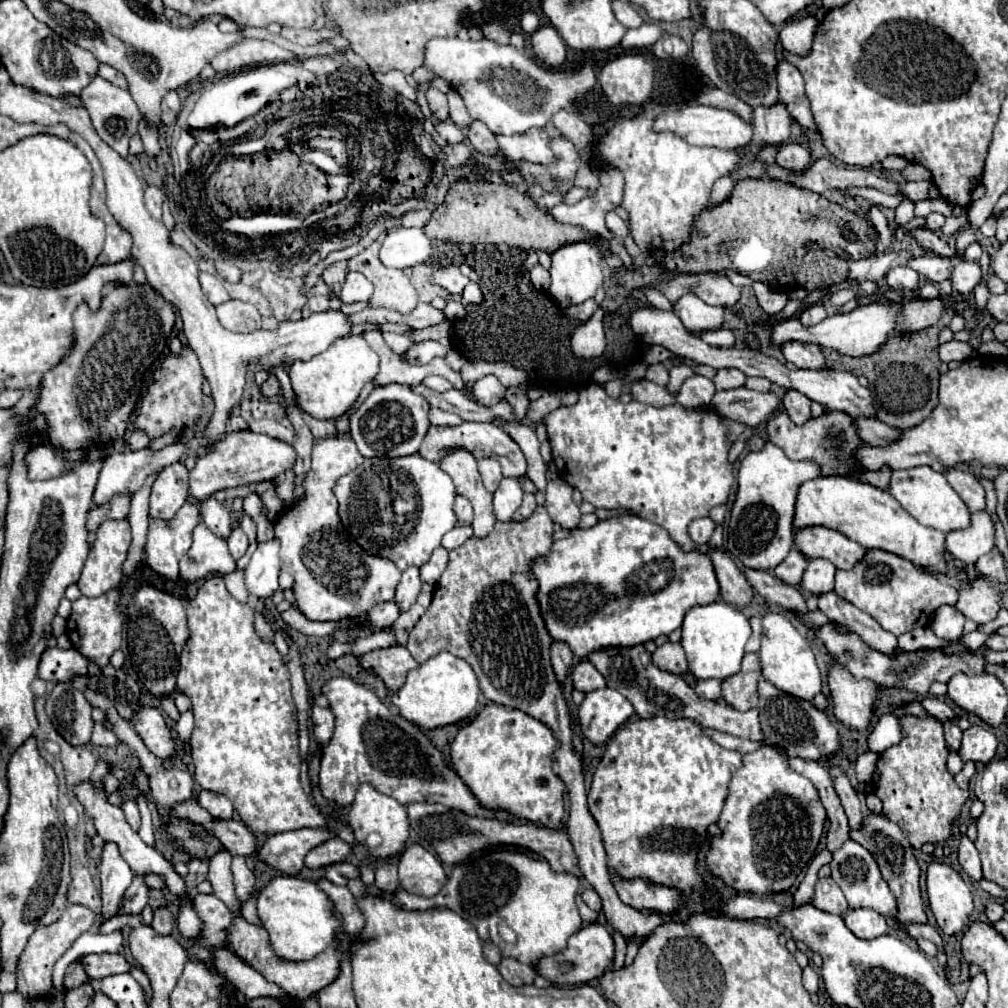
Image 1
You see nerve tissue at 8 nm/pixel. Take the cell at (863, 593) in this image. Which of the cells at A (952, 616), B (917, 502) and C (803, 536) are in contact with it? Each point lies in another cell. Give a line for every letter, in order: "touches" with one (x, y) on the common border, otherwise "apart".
A: touches (937, 609)
B: apart
C: touches (856, 564)

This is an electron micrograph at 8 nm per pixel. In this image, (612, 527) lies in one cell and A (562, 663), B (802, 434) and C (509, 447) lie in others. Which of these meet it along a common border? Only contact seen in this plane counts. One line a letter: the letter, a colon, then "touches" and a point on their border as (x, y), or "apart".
A: touches (566, 645)
B: apart
C: apart

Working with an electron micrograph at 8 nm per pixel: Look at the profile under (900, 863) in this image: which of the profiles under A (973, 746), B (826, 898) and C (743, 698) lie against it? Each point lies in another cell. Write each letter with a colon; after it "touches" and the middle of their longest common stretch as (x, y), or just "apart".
A: apart
B: apart
C: apart

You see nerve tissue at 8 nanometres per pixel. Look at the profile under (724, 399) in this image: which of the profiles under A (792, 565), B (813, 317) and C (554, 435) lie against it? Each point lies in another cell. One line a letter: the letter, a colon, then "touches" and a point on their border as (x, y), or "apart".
A: apart
B: apart
C: touches (726, 417)

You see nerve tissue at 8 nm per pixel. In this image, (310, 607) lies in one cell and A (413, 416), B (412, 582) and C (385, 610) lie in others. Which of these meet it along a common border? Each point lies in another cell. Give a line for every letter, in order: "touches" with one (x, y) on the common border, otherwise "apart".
A: touches (357, 447)
B: touches (396, 584)
C: touches (376, 604)

